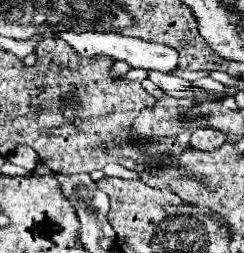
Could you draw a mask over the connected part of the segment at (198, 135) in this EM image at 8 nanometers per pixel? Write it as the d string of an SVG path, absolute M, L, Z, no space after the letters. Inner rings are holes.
M203 127L203 129L193 131L189 147L195 151L217 151L225 141L227 141L227 135L223 135L221 131Z

